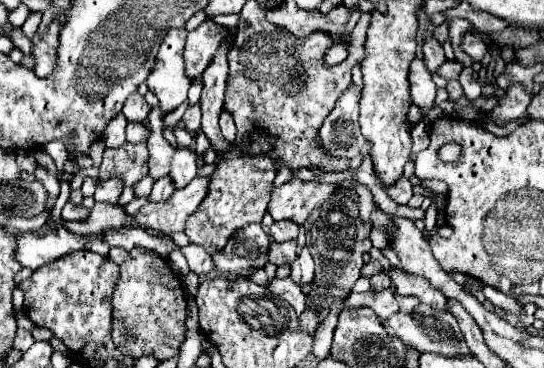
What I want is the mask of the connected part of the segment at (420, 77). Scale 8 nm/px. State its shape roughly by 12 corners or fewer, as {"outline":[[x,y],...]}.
{"outline":[[423,60],[409,68],[411,100],[425,116],[435,102],[437,86]]}

